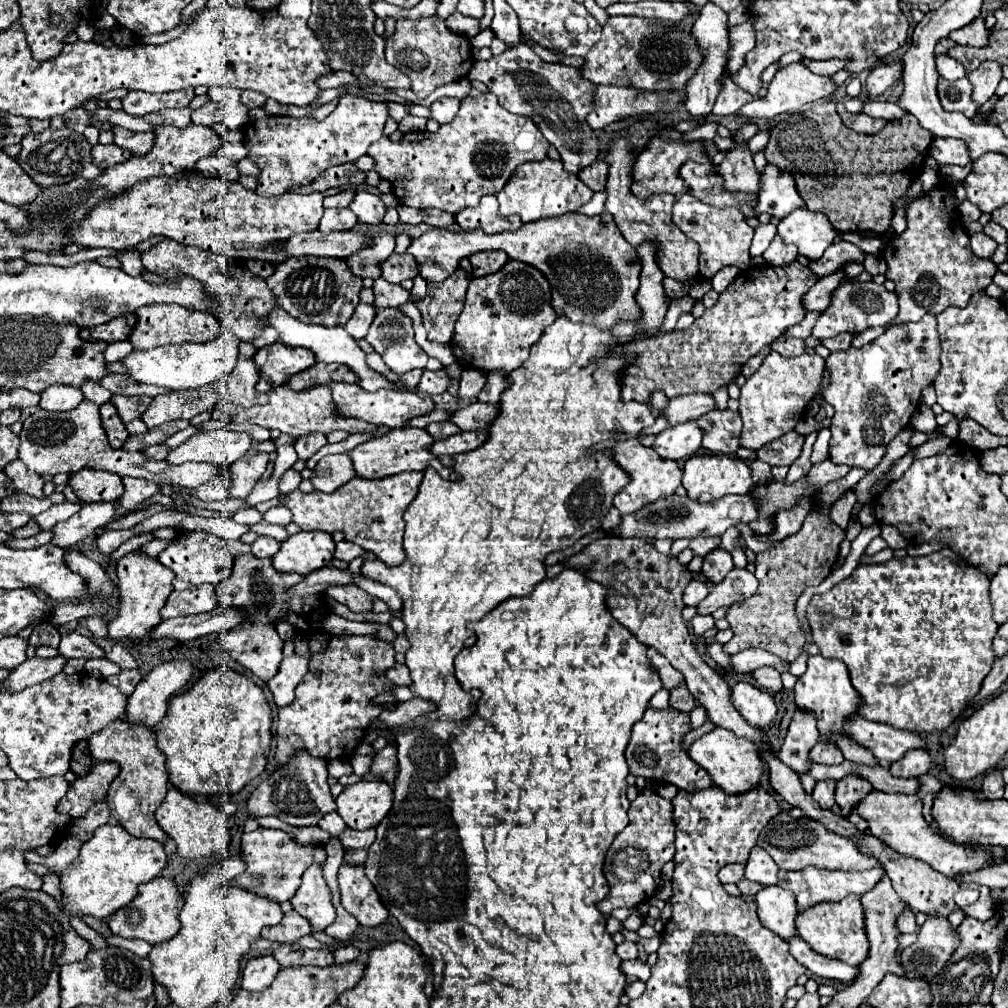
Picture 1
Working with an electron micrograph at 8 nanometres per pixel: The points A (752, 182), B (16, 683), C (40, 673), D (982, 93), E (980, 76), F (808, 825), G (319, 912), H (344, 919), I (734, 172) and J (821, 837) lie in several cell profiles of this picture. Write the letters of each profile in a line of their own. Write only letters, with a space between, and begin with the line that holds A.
A I
B C
D E
F J
G
H

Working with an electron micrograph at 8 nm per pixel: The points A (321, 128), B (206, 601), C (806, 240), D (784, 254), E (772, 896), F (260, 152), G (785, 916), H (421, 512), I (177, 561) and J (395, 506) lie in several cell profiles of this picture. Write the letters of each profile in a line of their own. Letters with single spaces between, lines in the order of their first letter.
A F
B
C
D
E G
H
I
J

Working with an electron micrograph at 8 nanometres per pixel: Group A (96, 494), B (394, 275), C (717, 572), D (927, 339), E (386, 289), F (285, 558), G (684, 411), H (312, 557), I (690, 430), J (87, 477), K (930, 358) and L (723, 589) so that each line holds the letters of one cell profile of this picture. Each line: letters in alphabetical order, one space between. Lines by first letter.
A J
B
C
D K
E
F H
G
I
L

